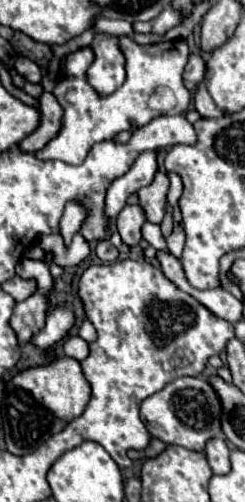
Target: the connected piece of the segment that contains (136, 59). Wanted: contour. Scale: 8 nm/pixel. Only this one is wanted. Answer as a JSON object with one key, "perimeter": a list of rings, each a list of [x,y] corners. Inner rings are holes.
{"perimeter":[[[121,37],[121,51],[127,59],[125,63],[127,79],[115,93],[107,97],[99,97],[95,89],[85,81],[85,69],[93,61],[93,51],[81,49],[77,53],[67,55],[65,79],[59,81],[53,89],[55,99],[65,111],[63,129],[55,139],[47,143],[45,149],[35,153],[37,159],[61,159],[65,163],[81,163],[97,141],[109,141],[119,131],[135,131],[147,125],[151,119],[163,115],[161,111],[149,107],[149,99],[157,91],[157,87],[167,87],[175,95],[175,105],[169,111],[165,111],[165,115],[181,115],[187,111],[191,93],[183,85],[183,69],[189,57],[189,47],[185,41],[165,41],[165,43],[141,47],[133,39]]]}

